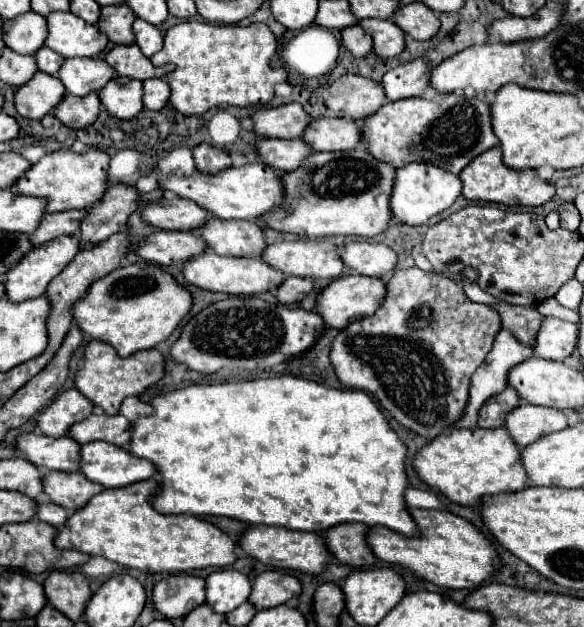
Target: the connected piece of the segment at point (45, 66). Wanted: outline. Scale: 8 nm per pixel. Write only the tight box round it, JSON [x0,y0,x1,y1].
[35,46,65,76]

